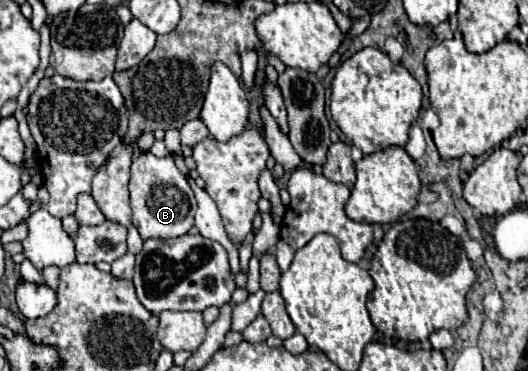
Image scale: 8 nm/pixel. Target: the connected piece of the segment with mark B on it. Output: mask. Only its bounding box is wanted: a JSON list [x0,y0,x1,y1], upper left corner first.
[128,152,196,240]

